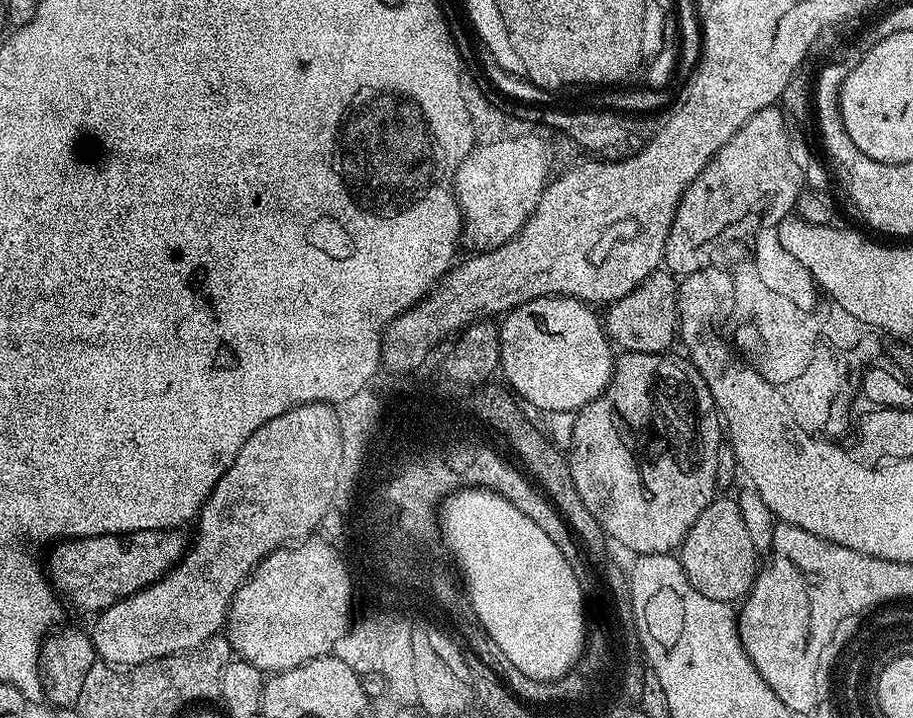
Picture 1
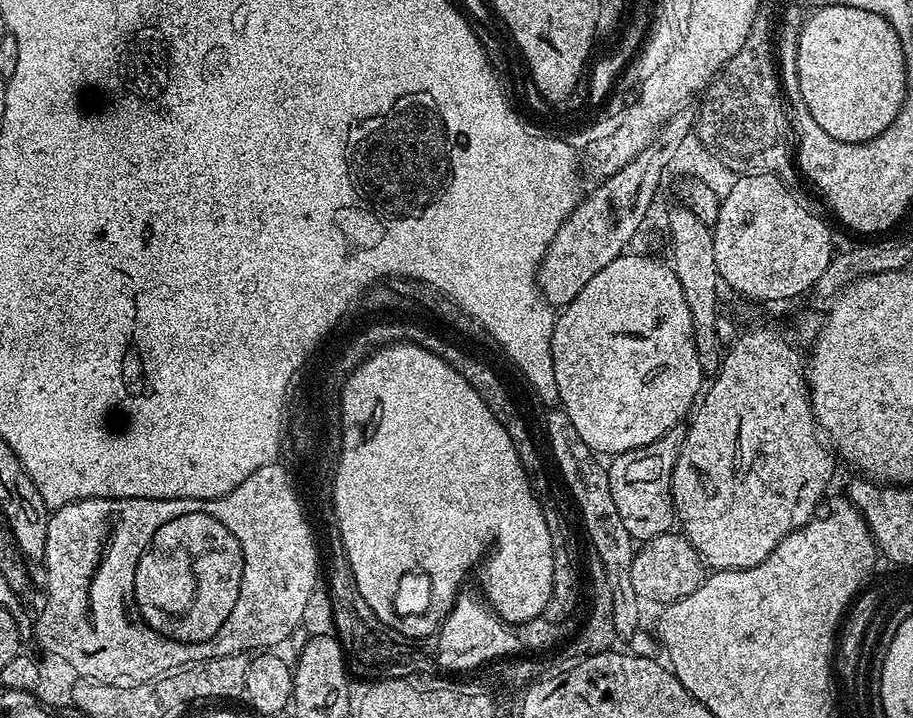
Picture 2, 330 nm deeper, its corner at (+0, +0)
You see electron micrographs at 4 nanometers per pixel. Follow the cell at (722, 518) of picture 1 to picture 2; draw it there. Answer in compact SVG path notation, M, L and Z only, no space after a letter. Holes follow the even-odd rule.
M669 530L663 532L661 536L656 536L653 540L643 541L635 549L630 566L630 586L634 586L634 594L638 594L641 601L653 600L654 603L660 604L659 606L667 606L675 600L686 598L686 594L694 594L694 590L698 590L698 586L704 580L705 575L706 565L696 553L696 547L688 541L687 536L679 531Z

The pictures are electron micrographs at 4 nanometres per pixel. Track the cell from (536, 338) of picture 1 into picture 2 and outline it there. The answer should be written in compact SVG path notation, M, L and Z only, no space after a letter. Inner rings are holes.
M626 256L615 259L610 266L603 267L598 271L598 274L586 283L582 290L578 291L576 297L569 304L563 305L562 311L556 317L552 335L552 357L554 358L554 378L558 382L558 394L560 395L559 407L570 418L570 422L574 422L574 430L578 430L582 442L586 442L586 446L590 446L597 454L629 452L669 435L673 431L672 427L680 419L683 421L689 415L690 409L697 403L706 384L705 372L699 365L699 352L695 348L694 326L691 324L690 309L682 292L682 282L678 282L671 263L667 259L655 256Z

